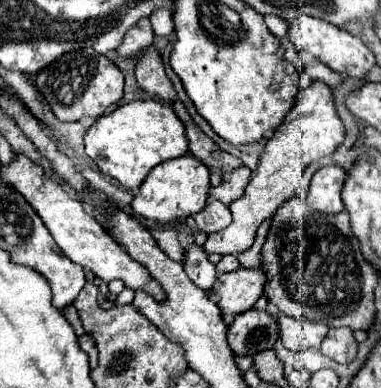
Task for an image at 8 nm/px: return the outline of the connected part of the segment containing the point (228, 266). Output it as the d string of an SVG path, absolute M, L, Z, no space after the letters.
M223 255L223 259L215 267L217 267L217 273L229 273L239 269L239 261L235 255Z

